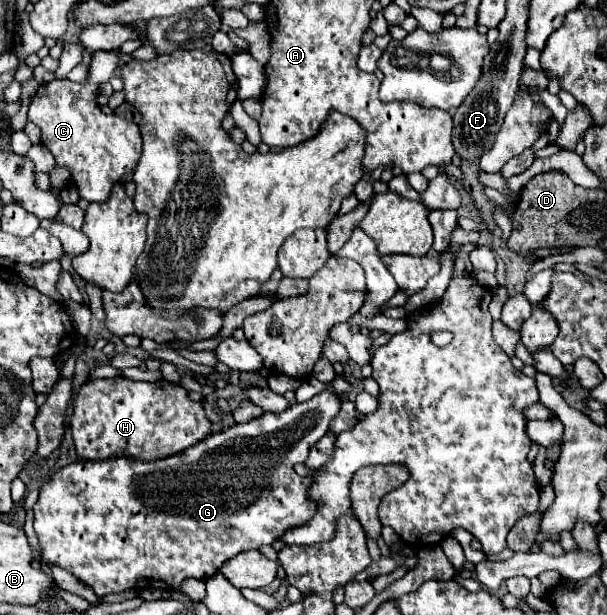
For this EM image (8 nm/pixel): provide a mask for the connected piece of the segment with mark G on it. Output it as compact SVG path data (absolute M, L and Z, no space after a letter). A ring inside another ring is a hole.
M323 390L321 394L313 396L311 400L303 402L303 404L293 404L285 412L279 412L279 414L265 412L261 418L255 418L247 424L229 426L221 432L215 432L215 434L207 436L199 444L195 444L195 446L191 446L191 448L187 448L187 450L183 450L175 456L163 458L163 460L141 462L141 460L133 460L133 458L107 458L107 460L95 460L95 462L91 462L91 460L75 462L75 464L69 464L69 466L57 470L41 486L39 500L33 506L33 510L35 510L35 532L37 532L37 538L39 538L41 560L45 564L59 564L61 568L69 570L71 574L81 578L87 586L91 586L97 596L105 596L105 594L111 594L111 592L123 592L123 590L129 590L129 588L179 588L179 584L185 578L211 578L211 576L215 576L221 570L221 566L229 558L233 558L235 554L259 548L263 544L273 544L287 530L303 526L305 522L309 522L319 512L319 504L309 498L313 478L299 476L295 472L295 464L305 464L305 460L309 456L309 448L319 438L325 436L333 416L339 412L339 406L341 406L341 402L337 400L337 396L329 390Z

